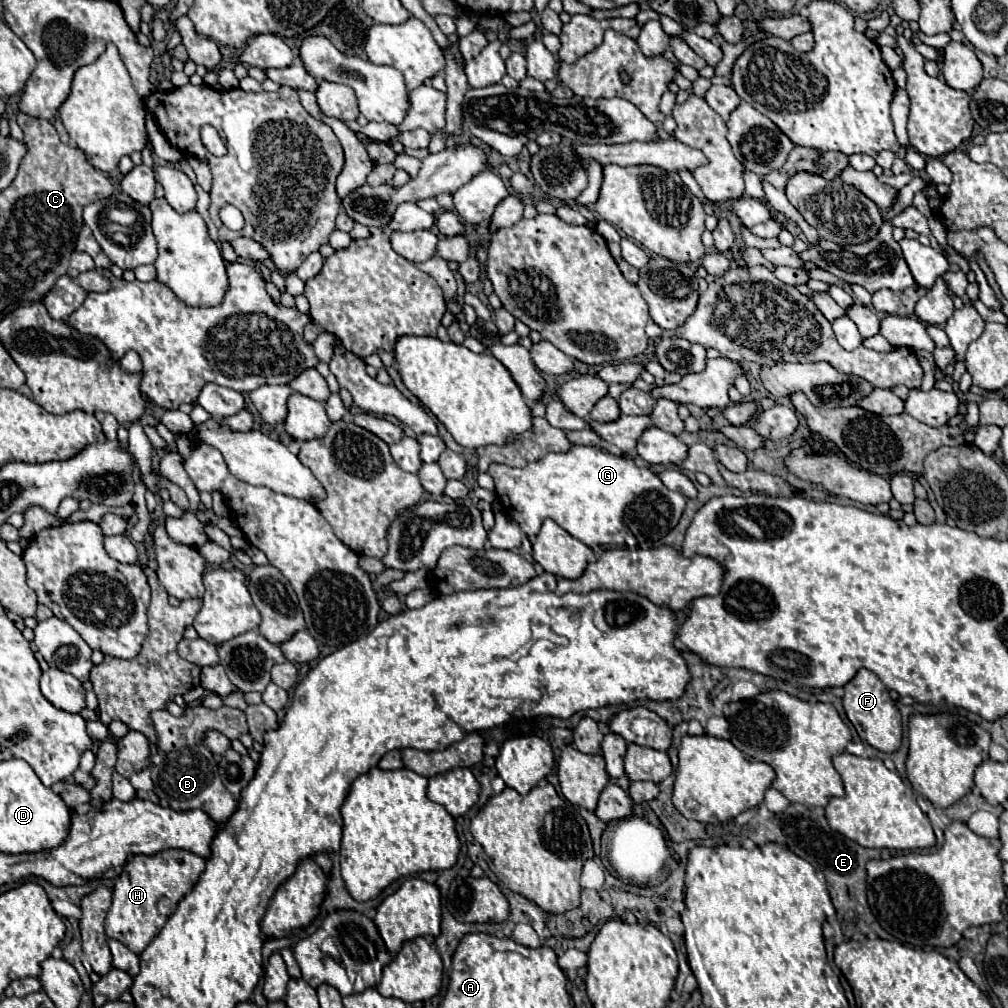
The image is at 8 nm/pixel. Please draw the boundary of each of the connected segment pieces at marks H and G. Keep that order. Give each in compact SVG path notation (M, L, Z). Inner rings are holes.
M161 850L153 856L137 854L117 876L113 886L113 904L105 918L105 932L109 938L121 940L127 948L141 954L147 944L163 928L169 914L175 910L177 902L191 892L199 874L205 870L205 858L189 850Z
M573 446L569 452L563 454L551 452L541 460L527 464L525 468L491 464L487 472L495 480L495 492L503 504L505 514L513 518L531 540L537 536L541 522L545 518L551 518L589 548L625 545L629 548L636 545L639 548L647 548L677 526L687 502L681 492L665 488L665 484L661 484L661 478L647 466L637 466L635 460L629 456L611 454L593 446Z

